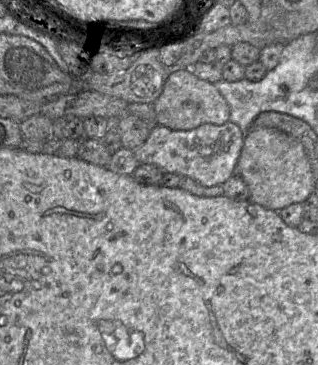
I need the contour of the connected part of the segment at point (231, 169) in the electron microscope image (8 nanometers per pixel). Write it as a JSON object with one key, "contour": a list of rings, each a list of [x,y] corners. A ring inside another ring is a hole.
{"contour":[[[230,121],[222,125],[202,124],[191,130],[173,130],[155,125],[146,141],[133,152],[139,164],[153,164],[164,172],[189,177],[202,186],[222,185],[237,172],[242,150],[243,131]]]}

